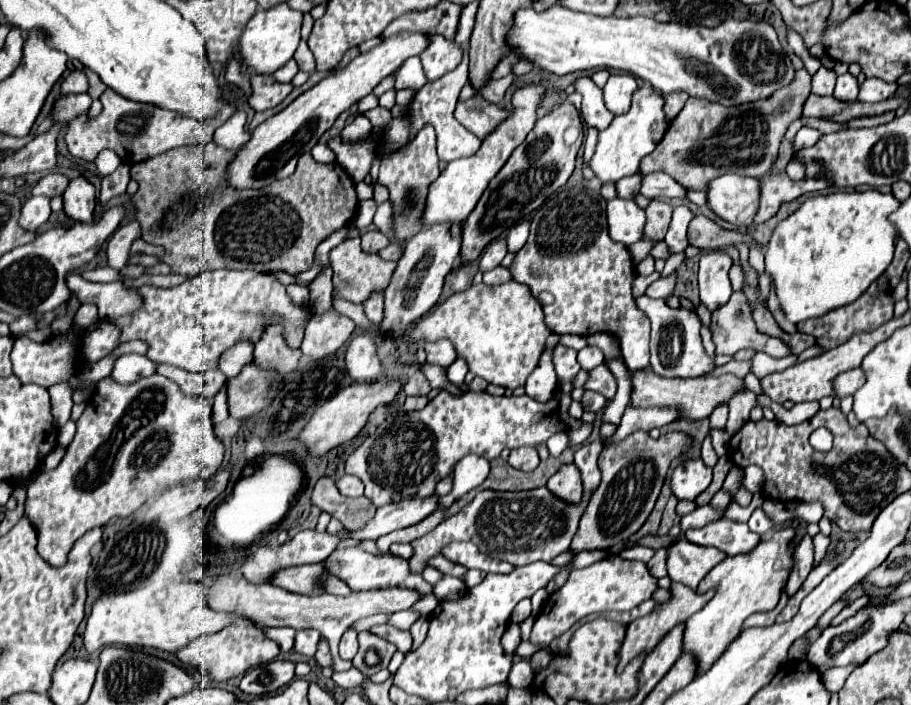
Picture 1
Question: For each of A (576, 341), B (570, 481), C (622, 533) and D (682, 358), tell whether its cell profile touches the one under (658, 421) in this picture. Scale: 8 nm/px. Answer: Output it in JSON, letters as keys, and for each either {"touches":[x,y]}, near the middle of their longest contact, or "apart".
{"A":"apart","B":"apart","C":{"touches":[626,437]},"D":"apart"}

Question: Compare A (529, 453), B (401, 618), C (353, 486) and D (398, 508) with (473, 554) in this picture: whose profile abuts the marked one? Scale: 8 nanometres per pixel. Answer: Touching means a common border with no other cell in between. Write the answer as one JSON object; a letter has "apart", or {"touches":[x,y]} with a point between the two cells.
{"A":"apart","B":"apart","C":"apart","D":"apart"}

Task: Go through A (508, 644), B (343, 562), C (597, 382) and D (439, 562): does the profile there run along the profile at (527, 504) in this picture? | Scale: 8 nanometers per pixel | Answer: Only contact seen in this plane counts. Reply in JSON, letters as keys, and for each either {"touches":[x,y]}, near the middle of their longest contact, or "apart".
{"A":"apart","B":{"touches":[410,571]},"C":"apart","D":{"touches":[434,557]}}

